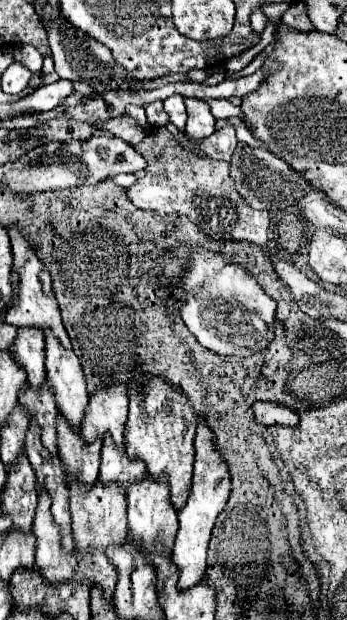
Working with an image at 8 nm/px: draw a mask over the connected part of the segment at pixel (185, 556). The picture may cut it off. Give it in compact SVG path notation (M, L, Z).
M200 419L200 423L198 423L194 445L196 445L196 461L194 461L192 485L190 485L190 493L188 493L184 507L178 511L180 529L178 529L174 549L172 549L172 559L180 567L180 583L178 585L182 589L188 589L188 587L200 583L200 579L204 577L210 533L212 533L216 517L222 513L222 509L228 501L228 495L230 495L228 465L222 459L222 453L218 451L218 447L214 445L214 433L206 425L204 419Z

